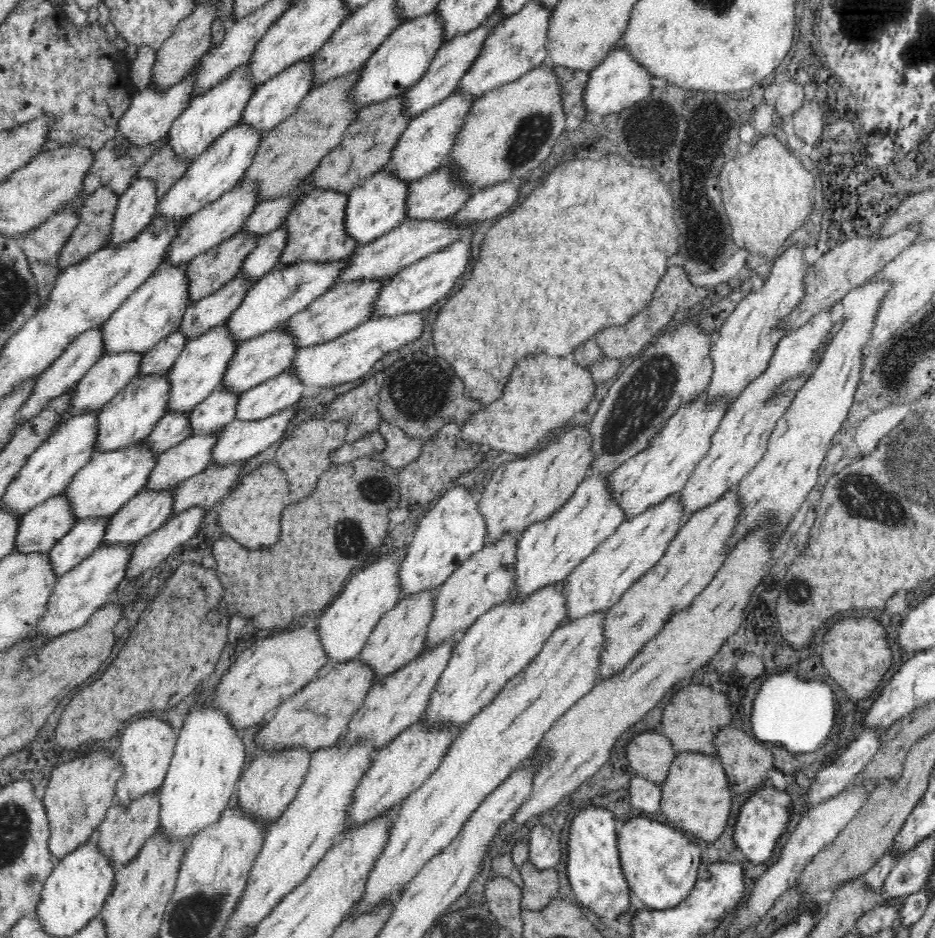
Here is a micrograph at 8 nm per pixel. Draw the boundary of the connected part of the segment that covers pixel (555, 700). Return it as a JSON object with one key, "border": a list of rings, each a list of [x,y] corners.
{"border":[[[607,610],[592,611],[581,618],[570,619],[561,625],[552,636],[544,642],[540,652],[528,666],[518,674],[508,679],[497,695],[488,703],[472,720],[459,730],[458,736],[451,741],[451,746],[439,770],[428,777],[424,784],[411,792],[406,800],[402,801],[402,808],[398,810],[394,825],[391,827],[391,836],[388,838],[384,852],[380,853],[375,862],[375,868],[368,877],[367,889],[363,897],[356,902],[348,914],[356,915],[357,912],[368,911],[375,907],[382,899],[394,896],[401,888],[418,874],[428,859],[436,856],[460,832],[464,823],[488,796],[505,778],[520,766],[528,754],[538,746],[544,734],[551,726],[563,717],[586,694],[590,693],[597,683],[602,664],[602,652],[606,648],[606,621]]]}

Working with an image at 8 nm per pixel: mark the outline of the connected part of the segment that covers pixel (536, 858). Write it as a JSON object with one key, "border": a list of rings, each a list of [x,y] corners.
{"border":[[[535,825],[529,833],[529,861],[539,869],[551,869],[560,862],[560,840],[548,826]]]}

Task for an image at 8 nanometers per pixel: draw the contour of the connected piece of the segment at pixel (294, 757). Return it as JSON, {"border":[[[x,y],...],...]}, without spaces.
{"border":[[[297,744],[296,747],[274,747],[268,751],[258,750],[254,760],[249,763],[236,784],[238,806],[245,811],[252,811],[260,819],[266,819],[267,825],[273,823],[293,801],[301,782],[308,773],[311,754],[308,747]]]}

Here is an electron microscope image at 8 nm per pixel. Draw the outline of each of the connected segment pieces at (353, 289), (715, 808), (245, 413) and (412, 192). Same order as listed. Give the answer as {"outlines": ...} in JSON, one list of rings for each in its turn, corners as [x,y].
{"outlines":[[[[388,278],[384,282],[358,281],[356,284],[334,284],[330,291],[315,298],[308,306],[304,307],[304,310],[297,311],[278,328],[293,338],[298,349],[334,340],[341,334],[355,329],[371,319],[373,300],[387,282],[390,282]]],[[[686,751],[673,758],[664,782],[661,782],[660,810],[664,818],[686,834],[694,834],[706,842],[714,842],[726,828],[730,818],[729,782],[716,754]]],[[[282,372],[266,382],[246,390],[236,405],[236,420],[260,420],[282,412],[296,404],[302,396],[304,385],[292,372]]],[[[445,162],[434,173],[408,184],[405,218],[410,221],[448,220],[472,196],[468,188],[457,188],[446,172]]]]}

